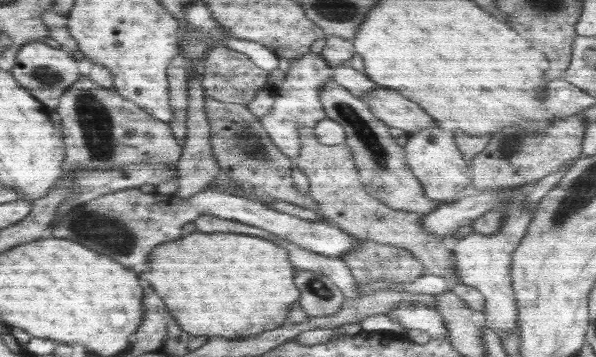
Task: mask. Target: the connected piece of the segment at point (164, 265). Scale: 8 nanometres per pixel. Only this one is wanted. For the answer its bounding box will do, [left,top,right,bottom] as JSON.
[140,232,300,339]

